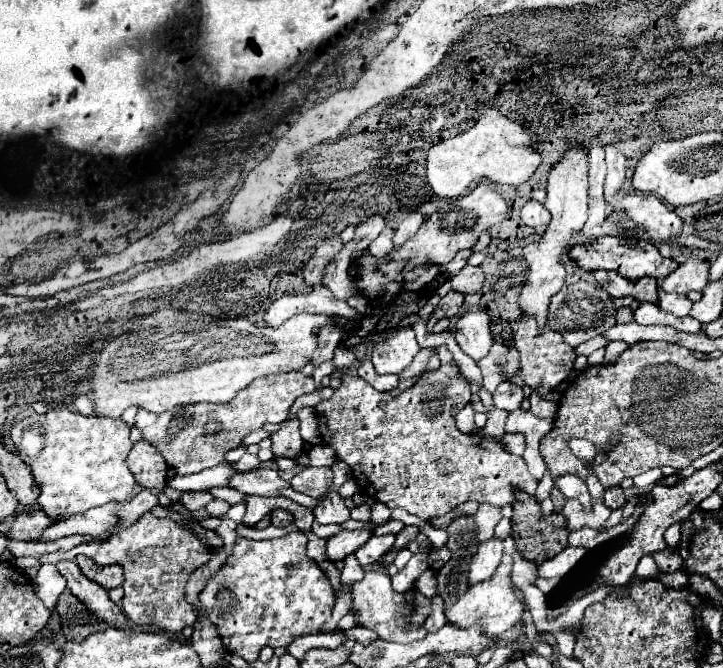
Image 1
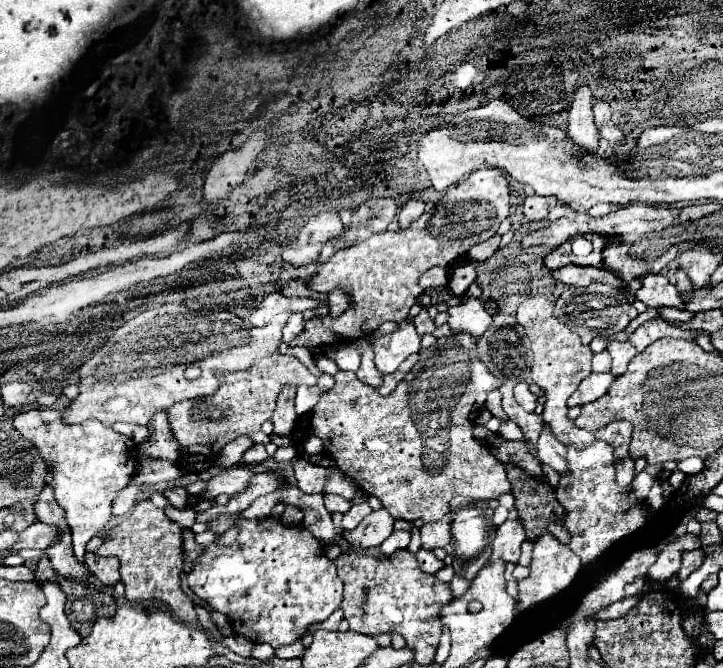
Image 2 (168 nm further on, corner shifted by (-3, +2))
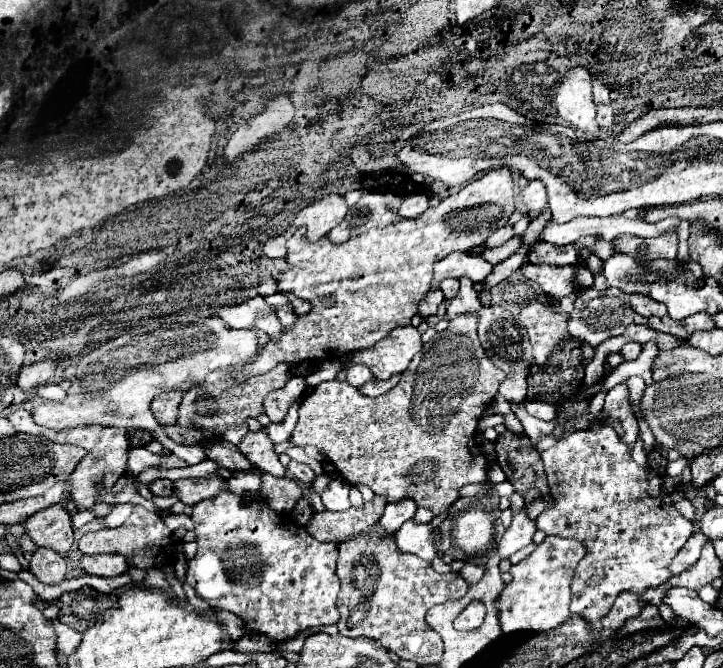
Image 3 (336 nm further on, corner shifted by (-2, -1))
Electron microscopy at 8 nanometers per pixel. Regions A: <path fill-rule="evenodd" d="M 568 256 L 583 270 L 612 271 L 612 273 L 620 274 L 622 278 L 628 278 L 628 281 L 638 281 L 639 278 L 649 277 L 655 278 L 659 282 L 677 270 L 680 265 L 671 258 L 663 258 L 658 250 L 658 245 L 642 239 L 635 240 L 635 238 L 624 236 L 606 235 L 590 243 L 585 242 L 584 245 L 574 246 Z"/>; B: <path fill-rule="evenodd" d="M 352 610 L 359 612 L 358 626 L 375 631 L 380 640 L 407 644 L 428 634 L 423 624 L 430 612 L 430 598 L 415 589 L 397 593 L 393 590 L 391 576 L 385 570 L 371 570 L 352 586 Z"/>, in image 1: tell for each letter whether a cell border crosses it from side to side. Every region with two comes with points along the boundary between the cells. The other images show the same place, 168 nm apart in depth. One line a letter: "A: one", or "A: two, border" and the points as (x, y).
A: one
B: one

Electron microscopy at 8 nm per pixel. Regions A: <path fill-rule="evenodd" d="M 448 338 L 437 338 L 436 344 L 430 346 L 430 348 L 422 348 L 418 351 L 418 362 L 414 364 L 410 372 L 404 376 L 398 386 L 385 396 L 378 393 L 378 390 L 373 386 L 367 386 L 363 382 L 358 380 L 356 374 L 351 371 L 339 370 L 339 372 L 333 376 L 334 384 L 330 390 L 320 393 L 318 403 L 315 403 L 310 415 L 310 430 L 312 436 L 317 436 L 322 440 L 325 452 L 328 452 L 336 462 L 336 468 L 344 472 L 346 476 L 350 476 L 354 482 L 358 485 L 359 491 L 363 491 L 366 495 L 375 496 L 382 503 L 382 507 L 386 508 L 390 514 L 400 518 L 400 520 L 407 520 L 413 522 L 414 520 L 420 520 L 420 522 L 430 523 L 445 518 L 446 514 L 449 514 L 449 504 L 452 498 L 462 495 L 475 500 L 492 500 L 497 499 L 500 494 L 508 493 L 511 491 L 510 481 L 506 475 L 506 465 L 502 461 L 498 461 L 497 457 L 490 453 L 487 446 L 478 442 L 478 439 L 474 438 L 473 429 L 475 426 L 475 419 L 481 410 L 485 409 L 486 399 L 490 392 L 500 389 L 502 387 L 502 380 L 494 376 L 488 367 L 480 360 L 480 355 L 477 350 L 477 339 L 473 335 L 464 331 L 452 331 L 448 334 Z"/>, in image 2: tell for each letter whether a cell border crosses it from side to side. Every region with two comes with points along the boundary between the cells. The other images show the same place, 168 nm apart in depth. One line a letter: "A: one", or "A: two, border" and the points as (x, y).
A: one

